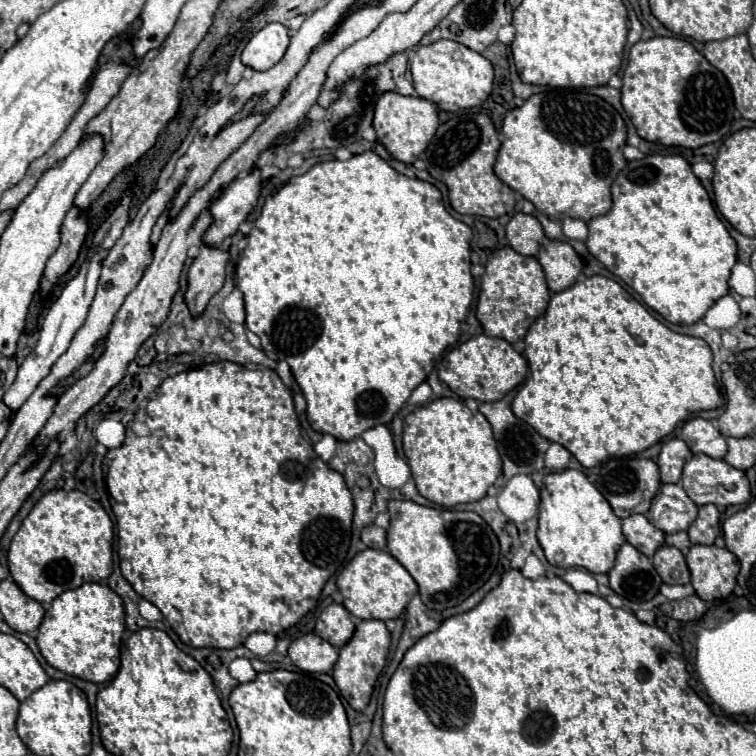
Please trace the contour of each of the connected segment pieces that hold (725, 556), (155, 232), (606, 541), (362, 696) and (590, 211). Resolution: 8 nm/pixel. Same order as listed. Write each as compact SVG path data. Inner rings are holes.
M692 546L686 554L696 594L710 602L732 594L738 576L738 560L732 552L718 546Z
M170 202L170 204L168 204L168 208L158 216L158 220L156 220L154 228L152 228L152 236L150 236L150 244L152 244L152 246L158 242L160 232L162 232L162 228L164 228L164 226L166 226L166 222L168 222L168 210L170 210L170 206L172 206L172 202Z
M560 470L544 476L544 486L540 490L538 540L552 566L586 568L594 574L608 572L614 566L618 548L626 542L622 520L616 518L608 500L580 470Z
M362 620L356 626L356 632L350 638L350 642L340 648L340 656L332 670L332 678L354 710L364 710L368 706L374 682L386 664L388 648L390 648L390 632L382 620Z
M562 88L562 90L548 90L548 92L542 92L542 94L534 94L530 96L520 108L514 108L506 114L506 122L502 124L502 134L504 134L504 140L502 140L502 148L498 152L498 160L496 160L496 166L494 166L494 172L496 176L508 184L512 190L516 192L522 192L522 196L526 200L530 200L542 214L550 216L550 218L564 218L564 216L570 216L570 218L580 218L584 222L596 218L596 216L602 216L610 210L612 206L612 196L610 196L610 186L612 182L616 180L616 176L620 174L620 170L626 166L626 158L622 154L622 148L626 146L626 124L622 120L622 116L614 110L612 104L608 104L606 100L602 100L600 96L594 96L590 94L588 90L568 90L568 88Z

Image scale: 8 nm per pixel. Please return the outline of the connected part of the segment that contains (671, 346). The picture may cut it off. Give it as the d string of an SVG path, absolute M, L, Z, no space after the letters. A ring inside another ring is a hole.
M590 276L556 292L546 312L528 328L524 342L530 376L520 386L512 412L540 436L570 450L586 468L612 456L642 452L692 414L724 404L712 370L710 346L702 338L678 334L664 326L626 288L606 276Z

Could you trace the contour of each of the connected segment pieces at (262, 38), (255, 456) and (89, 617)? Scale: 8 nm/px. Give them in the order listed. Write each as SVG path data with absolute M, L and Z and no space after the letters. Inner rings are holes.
M268 24L258 30L242 50L242 62L252 70L268 70L284 56L288 48L288 28L284 24Z
M228 360L204 364L200 368L186 370L166 378L160 384L156 398L148 402L146 412L136 416L134 422L146 424L152 434L138 436L132 430L132 426L128 426L124 444L114 450L108 450L108 454L104 456L106 484L114 500L112 510L116 514L116 524L118 524L118 556L120 556L122 576L132 584L132 588L142 598L152 602L164 614L164 618L170 622L178 638L194 648L236 648L244 644L244 640L252 632L280 634L282 630L294 626L304 614L308 614L316 606L328 578L344 566L346 538L348 538L348 548L352 538L350 528L352 528L354 502L342 474L332 470L320 456L316 456L312 444L302 438L292 394L282 384L280 376L270 368L248 370L246 366Z
M88 582L76 590L66 590L48 606L36 642L50 666L82 680L104 684L120 668L120 642L126 630L124 618L122 598L108 584Z

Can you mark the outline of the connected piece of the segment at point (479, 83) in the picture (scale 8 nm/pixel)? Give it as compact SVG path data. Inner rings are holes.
M438 40L430 46L420 46L410 60L410 70L414 76L414 88L418 96L436 102L440 110L446 112L480 106L492 92L494 82L492 62L454 40Z

